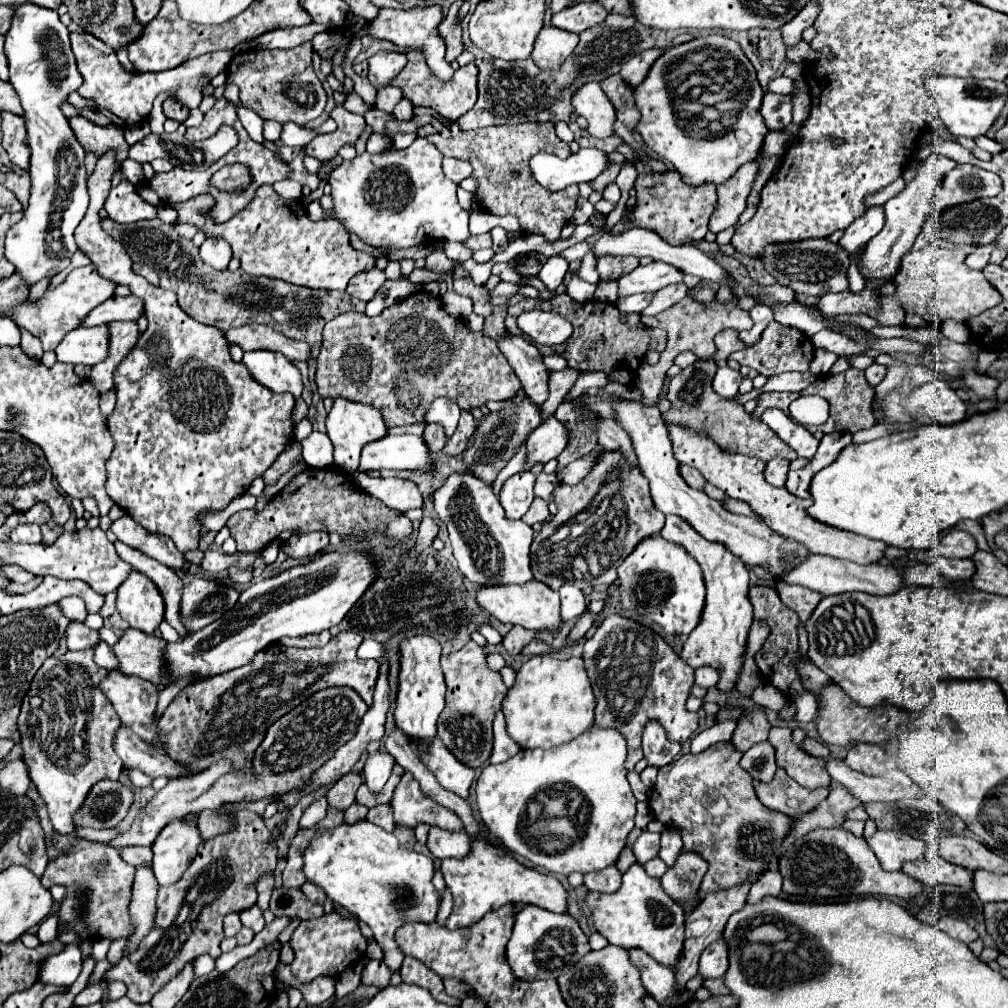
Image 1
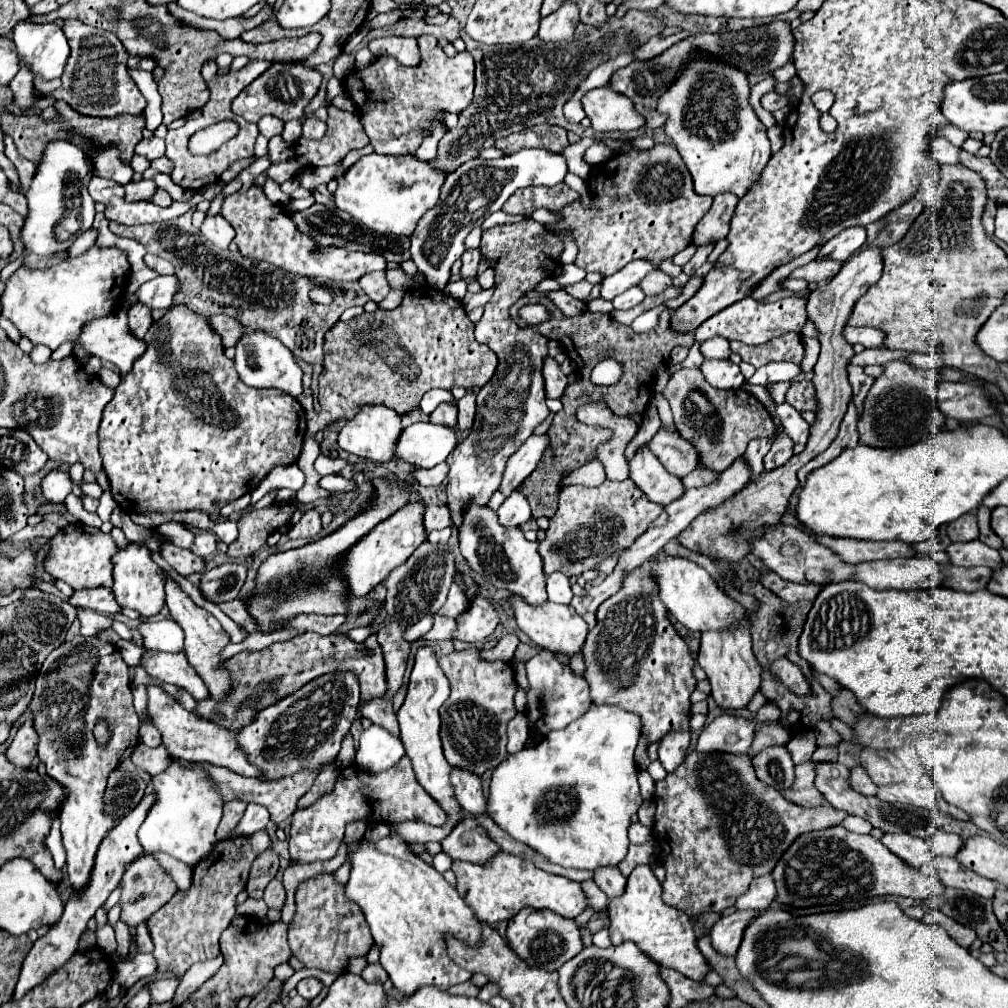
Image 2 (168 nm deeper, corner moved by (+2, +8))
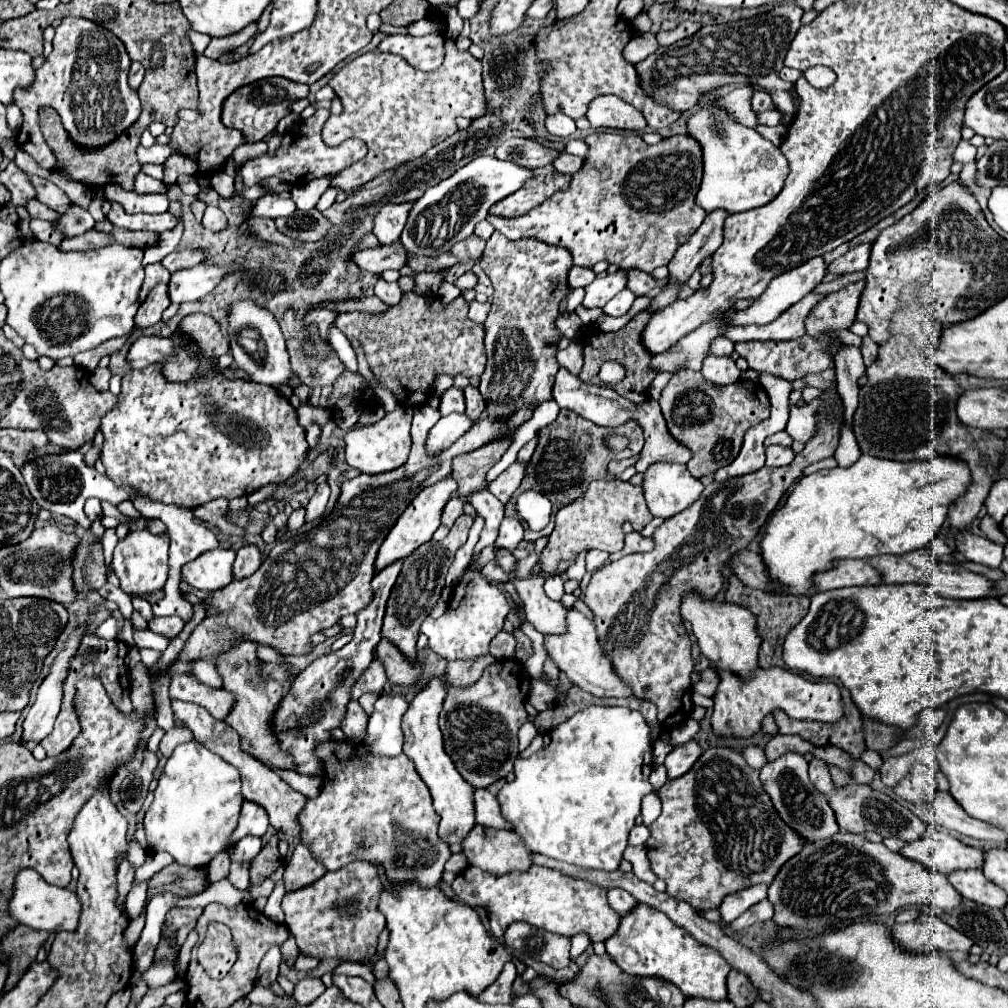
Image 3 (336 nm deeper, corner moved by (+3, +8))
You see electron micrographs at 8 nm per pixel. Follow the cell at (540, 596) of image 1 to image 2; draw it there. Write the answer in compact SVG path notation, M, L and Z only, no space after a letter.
M510 596L510 604L514 608L516 614L516 622L518 628L540 648L556 652L556 654L566 654L568 658L582 654L586 636L588 636L588 626L582 620L582 616L576 614L576 610L572 606L566 604L552 604L546 602L546 606L534 608L534 606L526 606L526 602L522 602L518 596Z

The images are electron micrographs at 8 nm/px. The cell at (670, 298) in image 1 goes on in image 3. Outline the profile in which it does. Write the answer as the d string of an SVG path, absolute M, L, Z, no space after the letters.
M629 270L629 282L627 288L635 294L635 296L645 296L649 290L653 288L665 288L665 278L663 280L655 280L651 274L641 272L641 270Z

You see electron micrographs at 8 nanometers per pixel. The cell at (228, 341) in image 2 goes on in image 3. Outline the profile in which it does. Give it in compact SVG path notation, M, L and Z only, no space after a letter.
M189 314L181 320L179 330L183 336L191 338L205 356L219 358L227 352L227 338L221 332L217 320L207 314Z

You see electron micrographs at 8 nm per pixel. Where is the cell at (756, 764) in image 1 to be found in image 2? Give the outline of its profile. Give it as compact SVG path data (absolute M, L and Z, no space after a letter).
M778 746L778 748L768 748L768 750L762 750L760 754L756 754L752 758L752 764L754 764L754 770L756 770L756 776L776 788L778 792L780 790L788 790L792 788L794 784L794 762L792 762L792 756L788 752L786 746Z

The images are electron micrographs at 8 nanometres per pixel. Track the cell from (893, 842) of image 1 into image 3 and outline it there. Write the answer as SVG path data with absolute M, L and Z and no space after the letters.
M941 832L905 844L899 850L899 854L931 870L937 870L939 874L949 874L953 870L981 868L983 864L983 850L965 846L957 838Z

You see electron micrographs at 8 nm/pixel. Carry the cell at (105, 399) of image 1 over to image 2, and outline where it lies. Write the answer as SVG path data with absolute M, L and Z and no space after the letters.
M124 308L110 318L94 320L82 330L82 338L76 344L82 344L92 356L114 362L122 376L132 370L134 360L146 350L146 342L130 332L128 310Z

